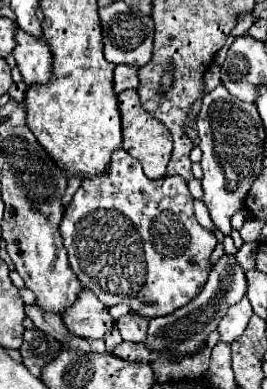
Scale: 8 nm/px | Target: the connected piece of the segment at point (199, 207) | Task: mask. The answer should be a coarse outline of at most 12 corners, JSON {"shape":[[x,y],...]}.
{"shape":[[194,200],[193,210],[197,221],[208,230],[218,231],[206,205]]}

